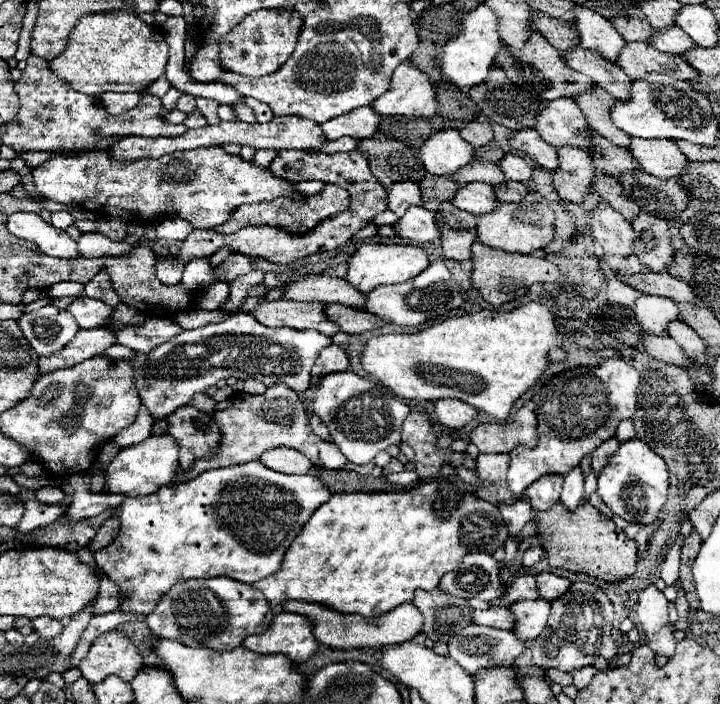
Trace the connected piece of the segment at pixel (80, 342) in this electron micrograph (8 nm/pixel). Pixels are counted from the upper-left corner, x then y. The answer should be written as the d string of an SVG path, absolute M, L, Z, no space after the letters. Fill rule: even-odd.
M92 328L92 330L80 330L76 338L58 354L40 358L40 372L48 374L60 368L70 368L82 360L100 356L106 348L116 344L116 336L108 328Z

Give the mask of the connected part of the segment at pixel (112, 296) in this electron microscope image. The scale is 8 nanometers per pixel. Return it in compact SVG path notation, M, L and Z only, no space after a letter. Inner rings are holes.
M98 272L86 286L84 286L84 294L88 298L96 298L96 300L102 300L104 304L108 306L118 306L120 304L120 298L116 296L114 288L112 288L112 282L110 282L110 276L106 272Z

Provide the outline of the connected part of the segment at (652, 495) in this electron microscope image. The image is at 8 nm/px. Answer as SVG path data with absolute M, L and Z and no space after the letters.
M628 440L620 444L610 464L598 478L598 494L610 510L626 522L652 524L668 500L668 466L666 462L642 440Z

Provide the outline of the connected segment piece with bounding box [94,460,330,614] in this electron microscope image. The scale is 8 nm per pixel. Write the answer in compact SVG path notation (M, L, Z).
M260 460L206 470L194 480L162 486L154 494L126 498L120 506L120 534L108 548L96 552L94 558L106 576L128 594L120 610L148 614L154 610L160 596L180 580L228 576L244 584L254 584L274 574L280 568L284 552L300 534L300 528L328 498L330 490L318 476L280 474L266 468Z

